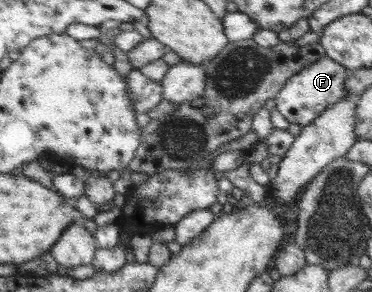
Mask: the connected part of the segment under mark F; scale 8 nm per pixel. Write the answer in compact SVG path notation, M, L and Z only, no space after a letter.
M324 54L315 62L311 62L293 76L290 76L283 83L283 86L273 97L274 108L289 123L298 124L303 130L304 126L307 126L322 110L328 109L331 103L347 97L351 99L352 95L343 87L346 76L346 68Z

